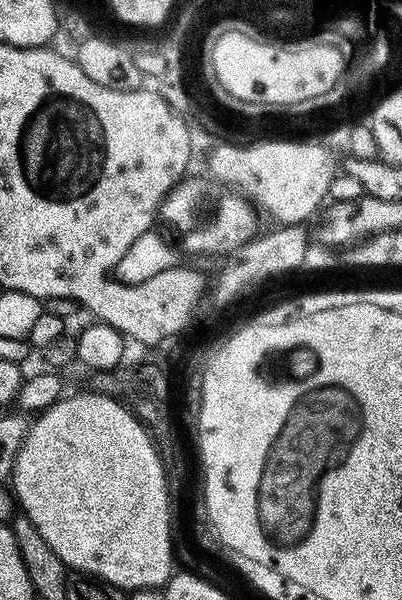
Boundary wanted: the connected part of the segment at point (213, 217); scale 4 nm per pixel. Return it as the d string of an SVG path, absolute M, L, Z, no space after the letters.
M189 175L180 181L160 204L158 213L159 219L164 220L164 224L180 239L180 244L188 252L193 252L196 256L216 256L219 252L223 254L234 253L236 249L242 247L245 243L257 235L256 215L257 209L240 195L239 192L217 183L212 178L203 180L200 176Z

